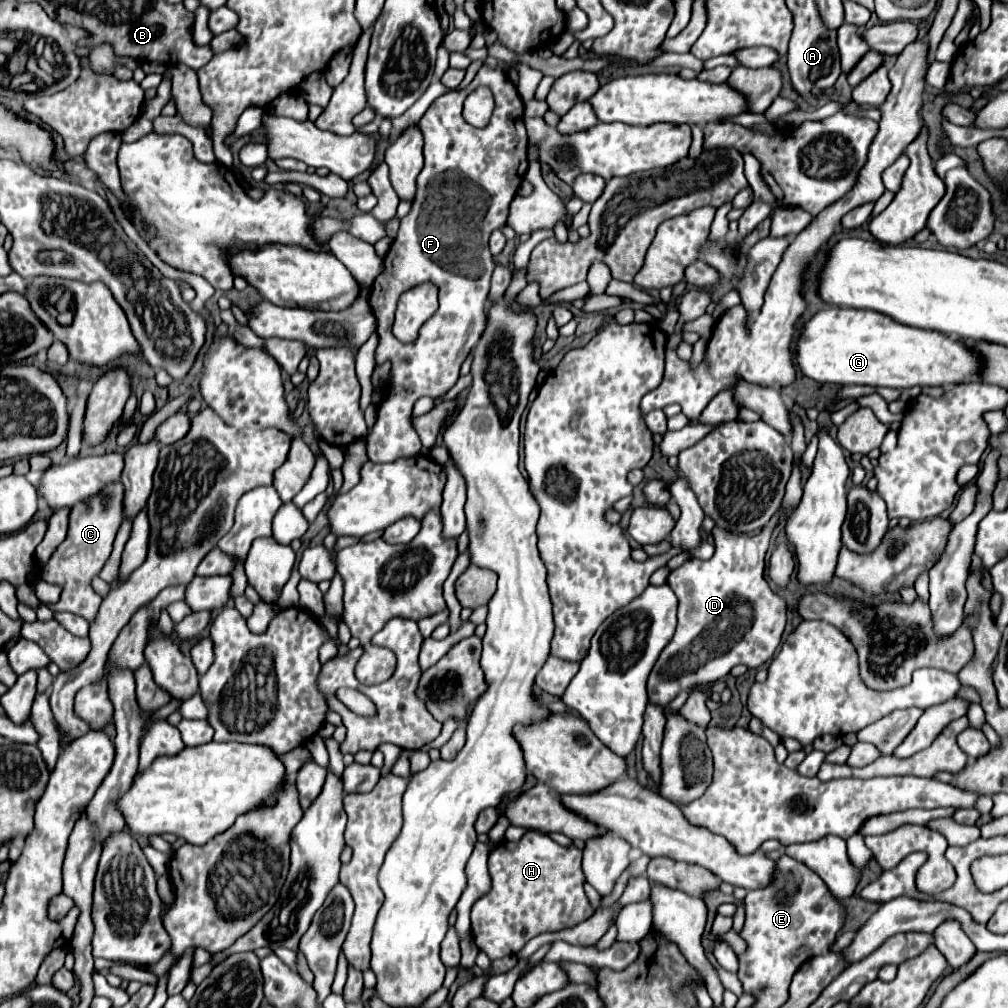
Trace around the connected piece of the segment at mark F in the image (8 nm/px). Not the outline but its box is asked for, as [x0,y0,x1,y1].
[367,66,527,462]

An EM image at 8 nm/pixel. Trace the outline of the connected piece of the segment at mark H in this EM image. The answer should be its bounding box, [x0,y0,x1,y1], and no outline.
[471,830,593,960]

